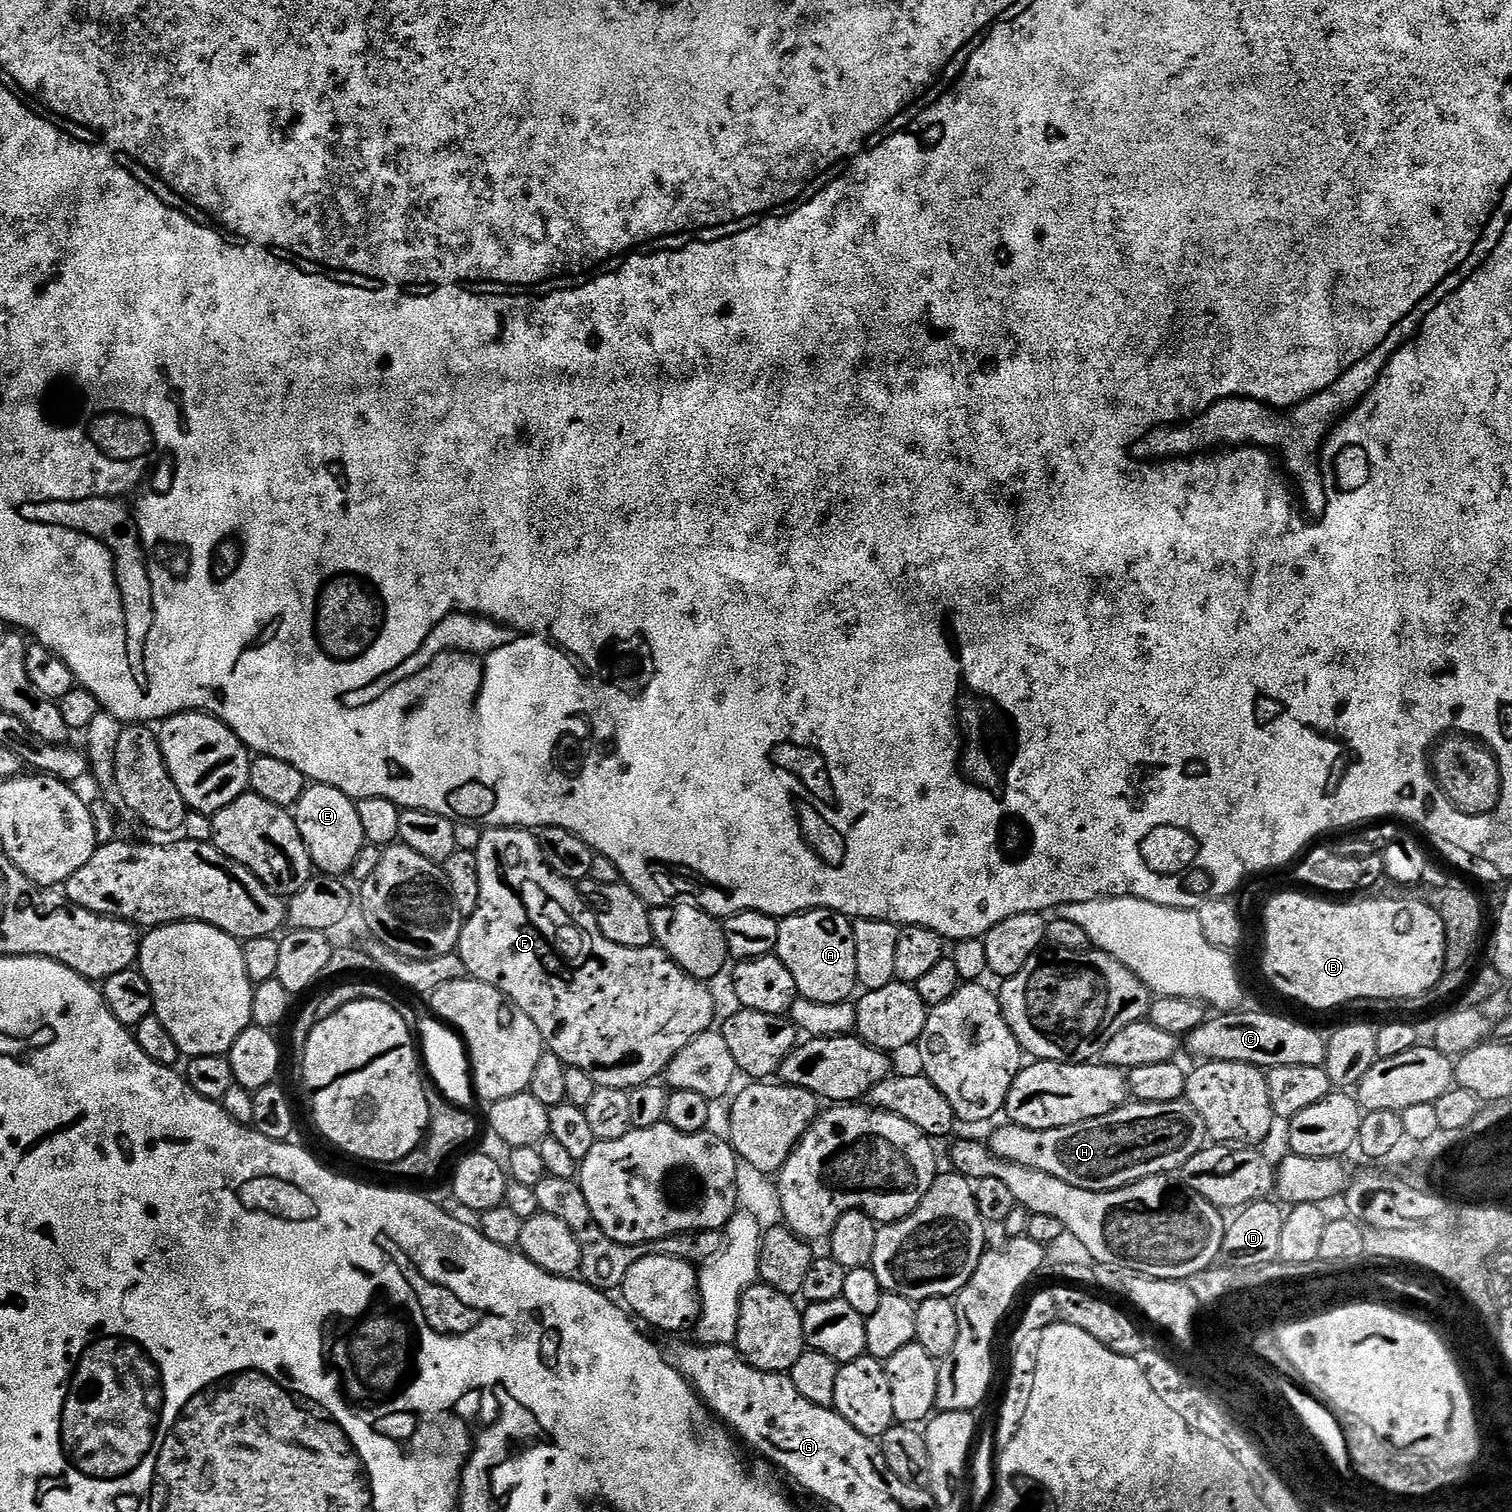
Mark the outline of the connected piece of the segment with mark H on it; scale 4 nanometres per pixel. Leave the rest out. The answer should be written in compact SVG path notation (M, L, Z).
M1187 1099L1149 1104L1128 1102L1123 1108L1115 1108L1113 1112L1102 1118L1090 1118L1086 1122L1078 1122L1074 1126L1062 1126L1054 1130L1030 1130L1011 1122L1005 1125L1005 1128L998 1129L993 1134L992 1140L990 1139L990 1151L997 1158L1009 1160L1018 1166L1030 1166L1046 1174L1054 1174L1054 1178L1062 1182L1070 1182L1070 1186L1078 1186L1082 1190L1091 1192L1109 1192L1115 1188L1124 1188L1147 1176L1175 1173L1206 1144L1202 1118L1198 1110L1194 1110L1194 1106L1188 1104Z

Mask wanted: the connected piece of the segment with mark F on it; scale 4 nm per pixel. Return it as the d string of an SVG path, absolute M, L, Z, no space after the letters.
M523 828L484 830L475 854L478 858L478 910L474 910L474 914L467 916L464 922L458 949L462 962L466 962L466 970L471 979L494 986L513 1006L522 1010L522 1014L526 1014L526 1018L530 1018L534 1026L538 1026L538 1034L542 1034L545 1049L562 1058L565 1066L586 1070L586 1074L590 1074L590 1078L594 1078L594 1082L599 1087L631 1090L643 1084L651 1084L657 1078L663 1077L667 1073L668 1063L690 1042L694 1042L694 1038L698 1038L713 1027L716 1000L708 989L711 987L705 981L696 980L690 974L683 972L659 946L631 948L610 942L610 938L606 938L602 930L598 930L598 922L590 906L580 896L579 887L573 881L558 875L546 862L546 858L542 858L540 841L531 831Z

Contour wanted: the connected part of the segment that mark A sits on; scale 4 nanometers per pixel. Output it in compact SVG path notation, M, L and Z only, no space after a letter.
M810 908L797 916L786 916L780 920L778 946L774 955L790 970L794 978L797 993L810 1002L823 1004L843 1004L853 999L852 991L857 991L856 975L858 974L858 957L854 950L853 921L841 912L829 908Z

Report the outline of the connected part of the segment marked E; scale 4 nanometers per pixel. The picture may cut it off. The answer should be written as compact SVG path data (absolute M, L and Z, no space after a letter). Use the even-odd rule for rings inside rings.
M309 783L302 798L298 798L294 815L298 834L302 834L308 847L313 869L325 876L347 877L366 843L356 801L342 794L342 790L334 790L334 786Z

